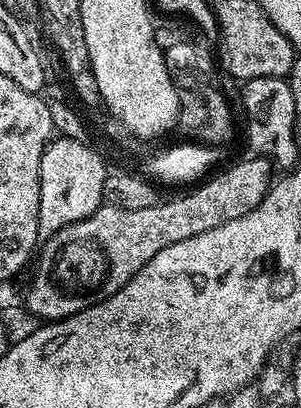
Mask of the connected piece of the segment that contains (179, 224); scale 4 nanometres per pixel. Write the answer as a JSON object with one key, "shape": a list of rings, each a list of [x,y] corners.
{"shape":[[[249,155],[246,161],[235,162],[218,177],[210,176],[206,185],[198,184],[194,193],[185,193],[174,201],[162,200],[155,207],[138,209],[120,209],[105,203],[80,219],[62,224],[58,233],[51,234],[46,241],[44,238],[36,254],[33,278],[25,293],[26,307],[48,323],[62,321],[115,295],[163,247],[183,243],[191,235],[203,235],[203,231],[223,227],[223,223],[255,211],[274,184],[273,173],[274,166],[268,159]]]}

